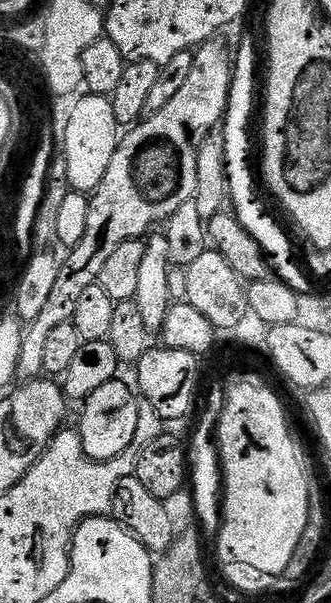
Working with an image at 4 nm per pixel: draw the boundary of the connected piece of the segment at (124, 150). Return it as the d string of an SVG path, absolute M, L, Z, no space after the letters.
M210 40L193 55L191 73L187 75L187 84L179 88L179 93L170 100L157 114L150 114L140 124L132 127L129 134L120 139L115 156L111 156L111 165L107 167L107 176L92 191L89 198L89 215L87 216L87 232L83 232L83 240L69 251L66 266L59 272L59 280L52 289L46 310L35 321L28 323L23 340L23 349L19 352L16 381L24 384L38 381L45 374L43 368L43 343L51 333L51 328L59 328L59 324L70 321L75 312L75 300L86 290L97 285L99 272L103 272L103 264L119 244L127 244L131 240L141 240L154 229L153 222L164 224L183 204L193 200L197 191L199 176L199 160L197 151L215 128L222 125L225 109L229 107L229 89L233 83L233 66L231 54L225 51L221 40Z

